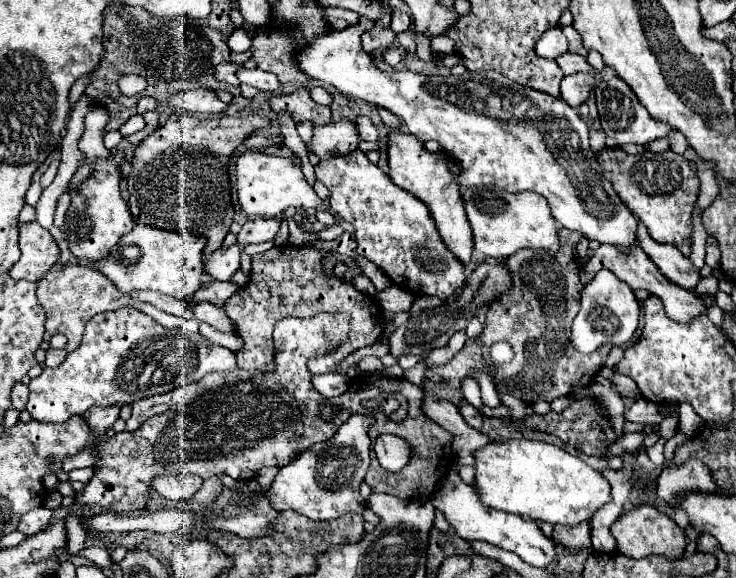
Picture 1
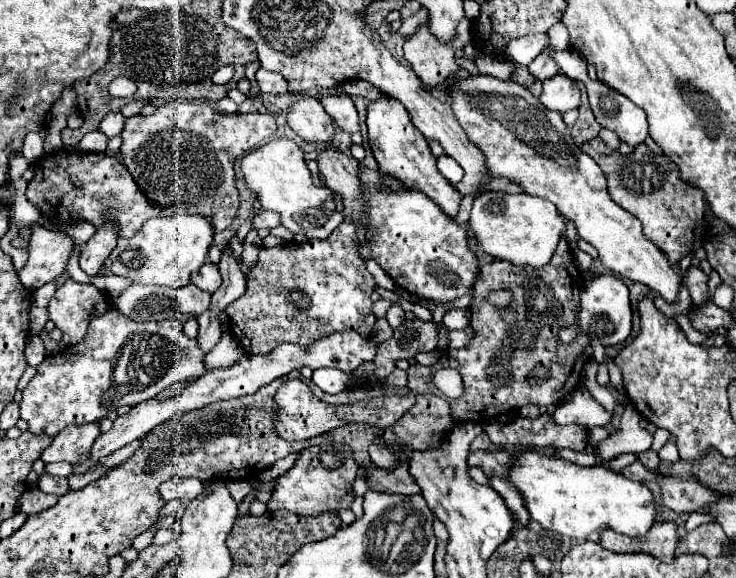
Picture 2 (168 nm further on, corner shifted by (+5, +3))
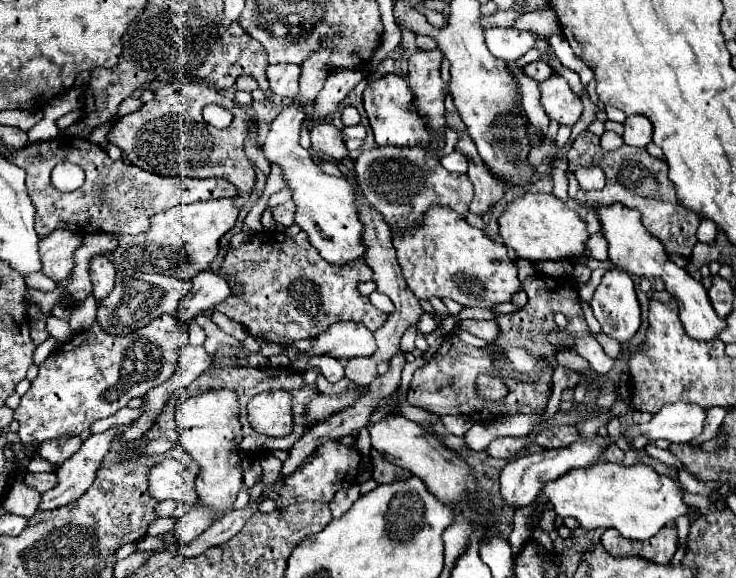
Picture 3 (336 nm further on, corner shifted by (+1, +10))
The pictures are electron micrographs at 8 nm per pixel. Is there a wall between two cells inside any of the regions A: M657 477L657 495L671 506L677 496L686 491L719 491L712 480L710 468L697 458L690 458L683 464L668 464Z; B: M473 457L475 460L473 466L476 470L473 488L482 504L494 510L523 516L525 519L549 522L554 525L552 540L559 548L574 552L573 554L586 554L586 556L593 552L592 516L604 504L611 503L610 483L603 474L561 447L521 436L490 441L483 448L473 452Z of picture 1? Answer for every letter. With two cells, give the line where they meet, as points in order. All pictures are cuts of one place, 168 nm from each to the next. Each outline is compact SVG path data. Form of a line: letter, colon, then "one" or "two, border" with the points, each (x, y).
A: one
B: two, border (590, 521), (584, 519), (573, 525), (563, 523), (552, 524)

